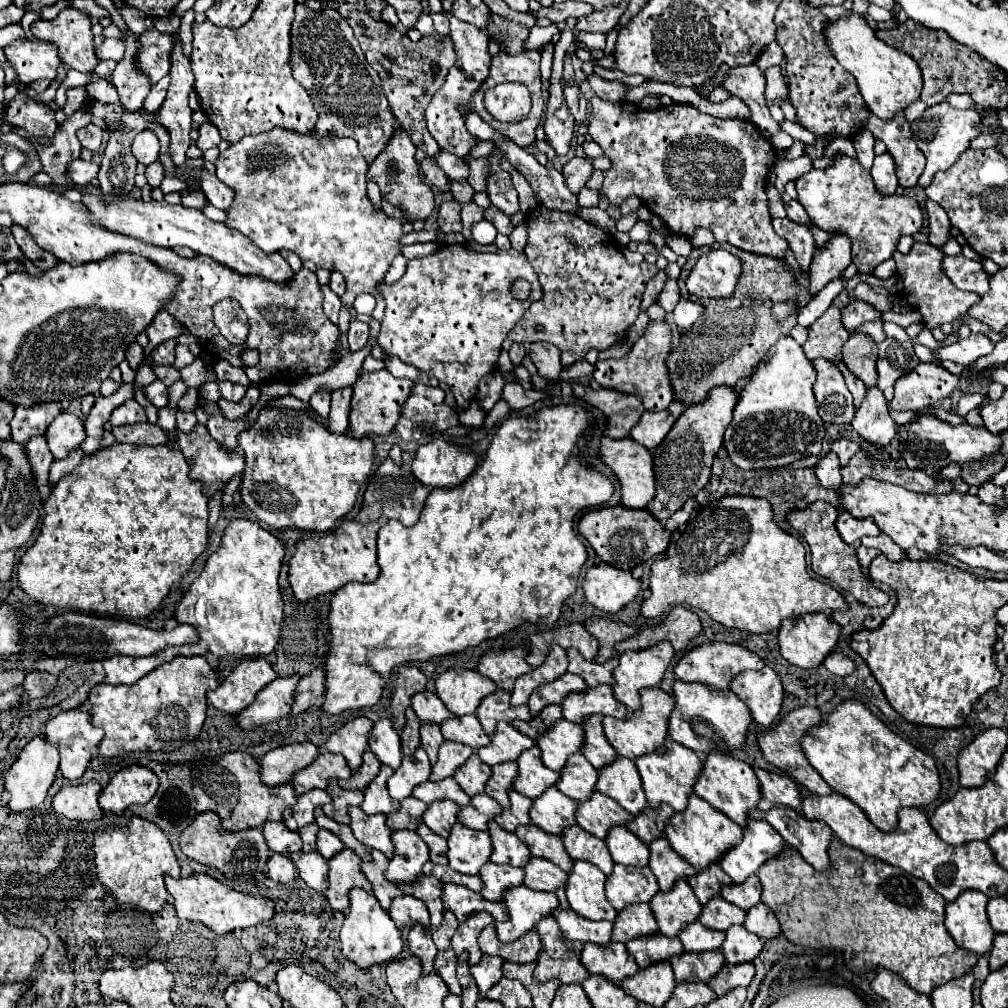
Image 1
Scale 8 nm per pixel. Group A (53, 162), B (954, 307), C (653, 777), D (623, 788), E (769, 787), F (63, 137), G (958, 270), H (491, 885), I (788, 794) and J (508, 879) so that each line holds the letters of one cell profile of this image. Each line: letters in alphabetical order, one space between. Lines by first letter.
A F
B
C
D
E I
G
H J

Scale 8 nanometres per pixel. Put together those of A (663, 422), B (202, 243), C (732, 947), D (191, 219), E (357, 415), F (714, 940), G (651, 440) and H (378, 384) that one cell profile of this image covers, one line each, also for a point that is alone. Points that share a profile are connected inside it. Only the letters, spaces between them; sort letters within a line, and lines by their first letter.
A G
B D
C
E H
F

